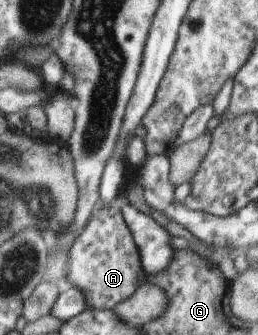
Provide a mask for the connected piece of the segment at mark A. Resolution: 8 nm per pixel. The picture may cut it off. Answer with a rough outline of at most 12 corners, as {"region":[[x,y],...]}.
{"region":[[119,202],[96,206],[60,283],[110,311],[138,288],[142,259]]}

